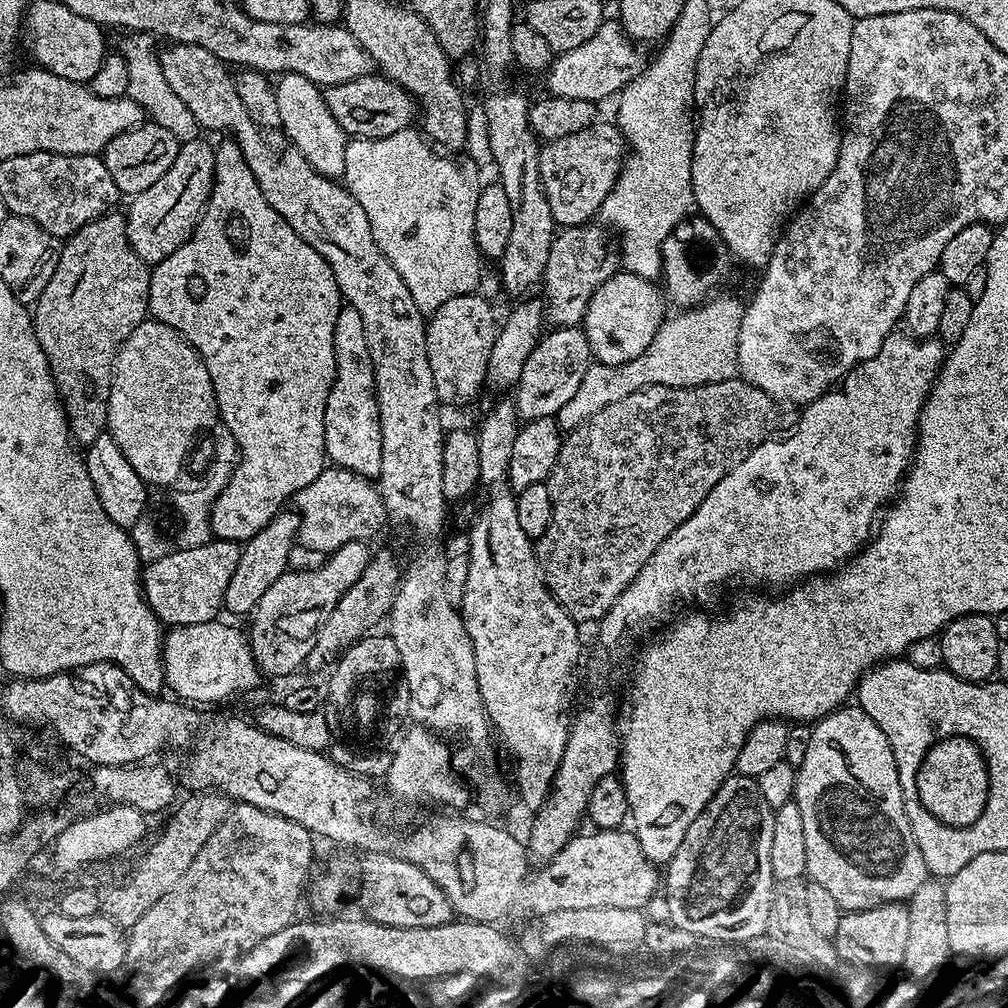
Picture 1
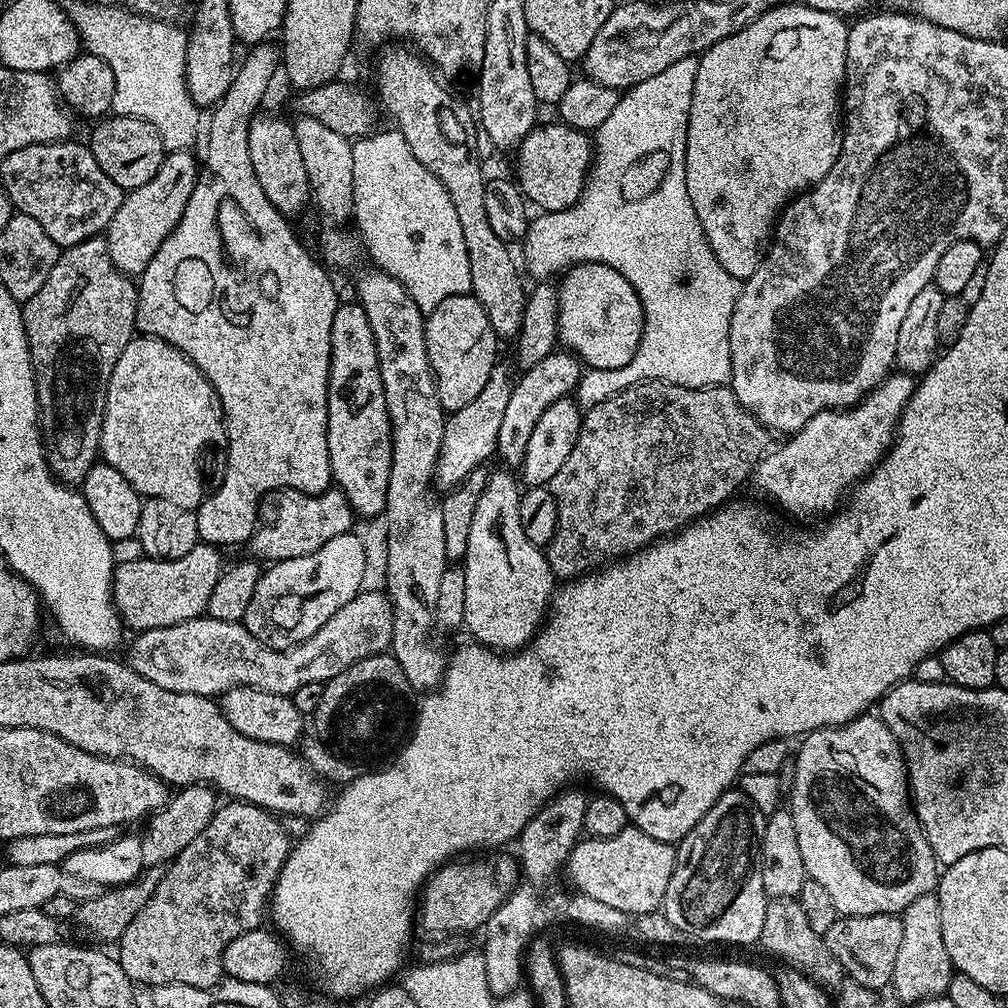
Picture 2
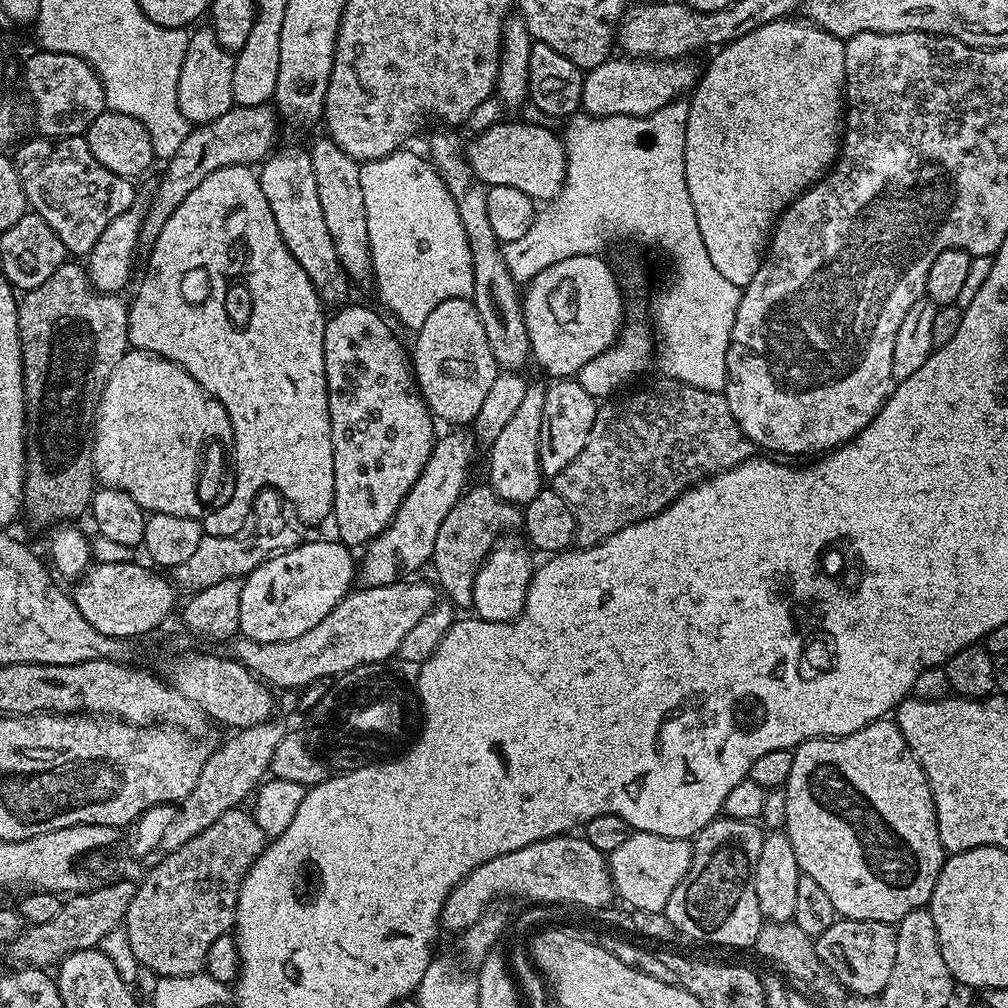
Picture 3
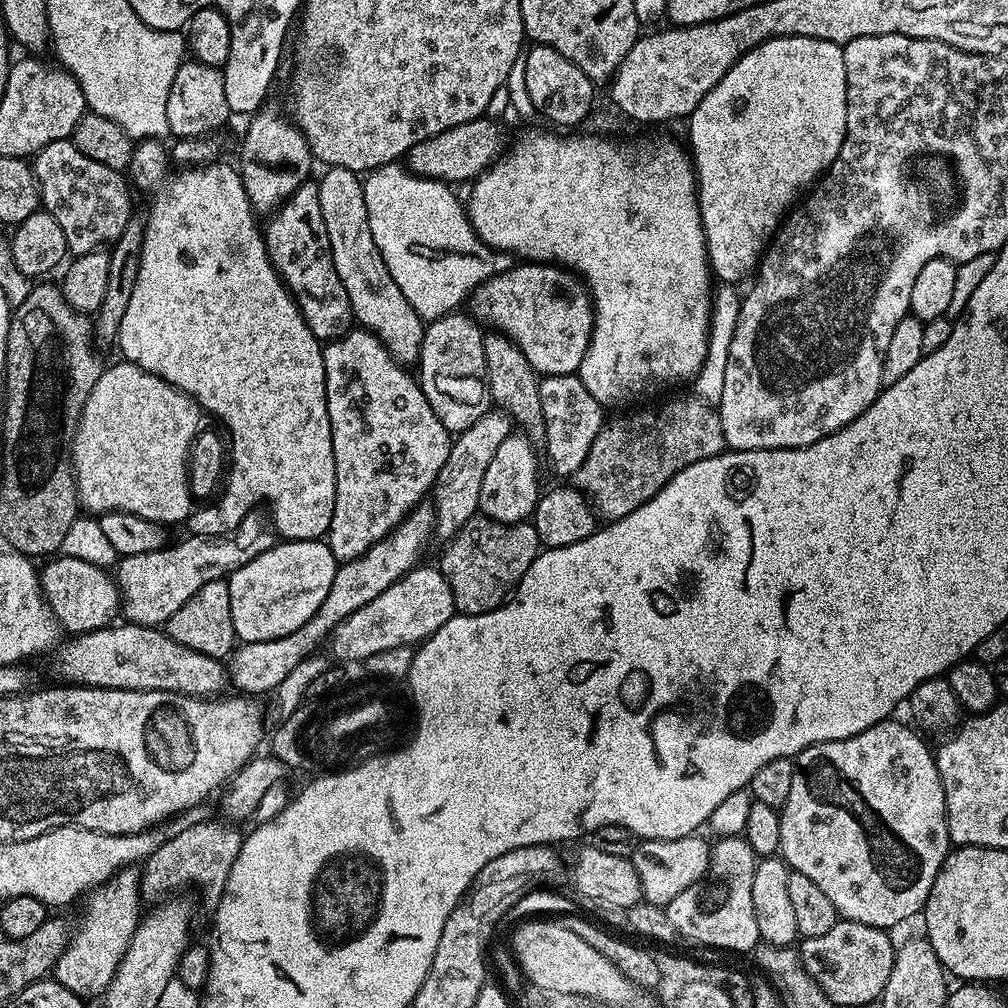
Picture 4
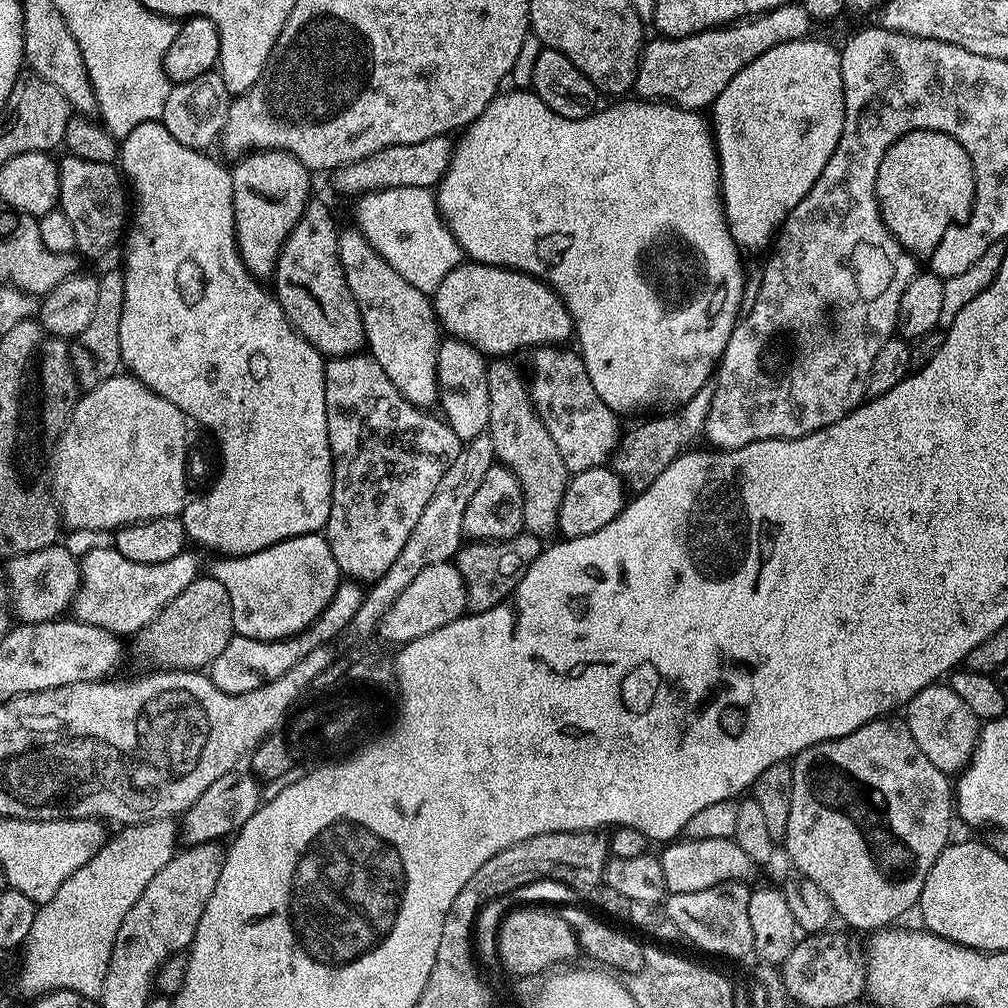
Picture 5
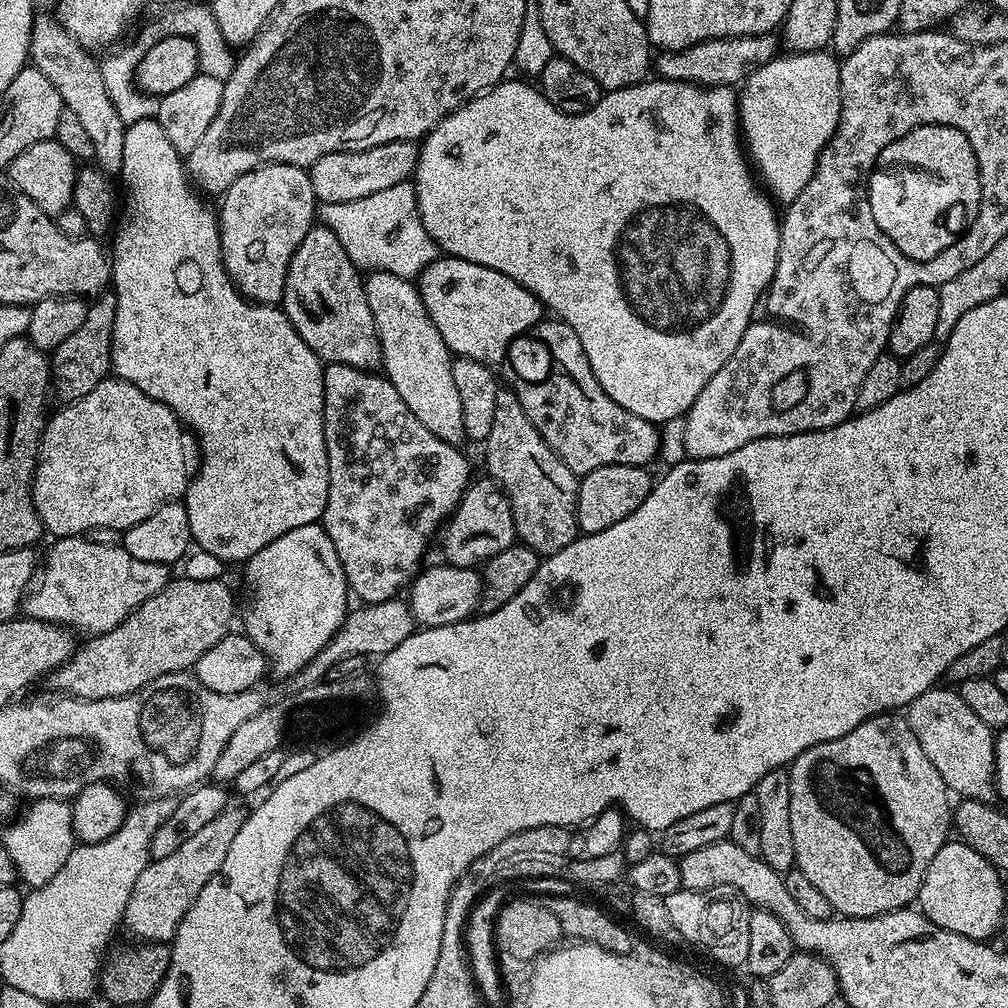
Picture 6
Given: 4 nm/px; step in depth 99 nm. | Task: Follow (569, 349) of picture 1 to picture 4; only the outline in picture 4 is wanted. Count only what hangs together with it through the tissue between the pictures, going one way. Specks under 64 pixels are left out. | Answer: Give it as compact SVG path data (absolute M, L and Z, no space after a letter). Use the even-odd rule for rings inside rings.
M511 434L498 447L490 466L483 475L482 490L478 497L479 515L488 516L503 524L523 524L536 510L540 501L540 474L536 470L536 452L533 441L523 434Z

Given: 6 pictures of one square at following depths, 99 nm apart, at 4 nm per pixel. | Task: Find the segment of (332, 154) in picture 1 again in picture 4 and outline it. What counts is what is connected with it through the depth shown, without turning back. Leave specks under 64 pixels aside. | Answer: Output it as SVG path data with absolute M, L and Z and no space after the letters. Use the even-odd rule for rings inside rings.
M328 166L323 171L324 177L319 177L318 180L318 206L322 206L322 219L326 222L326 238L330 238L330 254L334 258L334 270L338 270L342 286L346 286L355 323L361 328L371 330L384 343L385 350L401 366L415 365L420 359L420 347L426 324L420 319L406 294L398 290L398 282L390 278L390 270L386 270L386 262L382 254L378 254L378 246L374 246L374 234L370 234L370 214L366 214L364 181L357 173L345 168Z

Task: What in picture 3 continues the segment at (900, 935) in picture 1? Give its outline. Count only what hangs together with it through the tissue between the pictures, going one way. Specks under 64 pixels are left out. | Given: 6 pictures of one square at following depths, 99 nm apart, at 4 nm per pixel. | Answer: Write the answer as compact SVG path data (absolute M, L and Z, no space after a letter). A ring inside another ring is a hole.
M837 918L826 934L815 937L818 958L838 978L843 988L853 996L879 996L886 982L890 982L890 970L894 970L894 953L898 950L896 929L886 922L873 920L845 920Z

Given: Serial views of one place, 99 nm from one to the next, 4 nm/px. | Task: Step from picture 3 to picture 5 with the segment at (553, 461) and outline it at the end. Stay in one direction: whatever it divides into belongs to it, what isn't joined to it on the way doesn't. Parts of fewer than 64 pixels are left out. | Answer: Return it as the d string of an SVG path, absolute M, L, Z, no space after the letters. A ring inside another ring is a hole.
M536 346L531 349L532 380L530 376L530 391L532 405L536 413L542 418L546 430L550 430L550 438L554 438L554 446L558 446L558 454L562 454L562 462L567 466L569 473L575 474L582 470L599 468L615 452L617 443L622 435L622 427L617 413L612 411L594 390L594 382L590 382L590 374L586 374L584 361L575 351L563 352L560 346Z

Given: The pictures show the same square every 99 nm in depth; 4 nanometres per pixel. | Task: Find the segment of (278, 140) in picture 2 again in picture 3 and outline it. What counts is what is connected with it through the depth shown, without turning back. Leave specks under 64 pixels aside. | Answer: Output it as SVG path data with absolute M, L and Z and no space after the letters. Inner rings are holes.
M288 148L285 152L273 151L259 165L258 175L262 194L266 194L266 202L270 202L270 211L274 214L274 222L278 222L278 234L282 234L286 250L298 258L298 266L306 270L306 278L310 278L314 290L325 305L343 305L349 299L350 281L342 262L338 262L338 250L334 250L334 238L330 238L326 218L322 218L311 151L304 149L303 152L300 148Z

